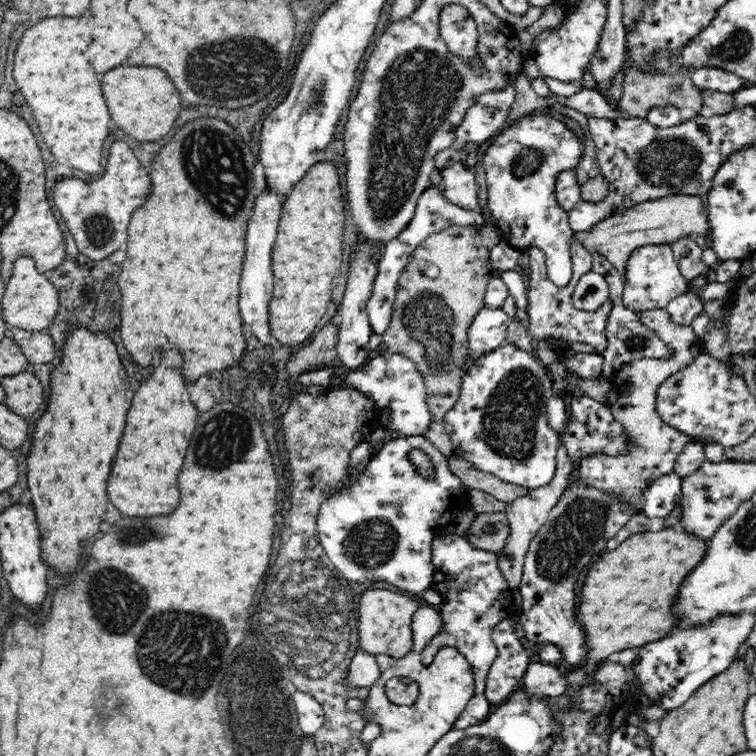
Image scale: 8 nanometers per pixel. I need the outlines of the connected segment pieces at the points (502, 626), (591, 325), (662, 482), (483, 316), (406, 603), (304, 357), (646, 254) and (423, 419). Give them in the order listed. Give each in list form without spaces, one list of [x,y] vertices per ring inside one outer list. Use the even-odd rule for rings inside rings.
[[[517,611],[500,620],[493,628],[491,638],[498,649],[498,656],[488,672],[485,696],[492,708],[508,701],[508,698],[526,674],[530,662],[530,654],[514,634],[513,620],[516,620]]]
[[[574,237],[574,242],[571,244],[572,276],[570,283],[564,287],[558,287],[548,279],[545,266],[545,253],[540,248],[530,246],[519,251],[521,254],[527,252],[530,256],[529,266],[527,266],[525,272],[528,288],[527,317],[529,324],[527,329],[534,338],[534,341],[586,342],[586,344],[594,346],[596,349],[595,353],[601,356],[606,351],[607,338],[605,328],[609,310],[607,308],[600,308],[594,312],[586,312],[578,310],[571,301],[578,280],[582,278],[585,272],[591,270],[593,263],[592,254],[583,244],[580,244],[580,238]]]
[[[674,471],[652,480],[644,490],[641,511],[650,518],[666,518],[681,502],[681,482],[682,479]]]
[[[486,306],[474,317],[467,332],[470,362],[508,342],[507,328],[510,320],[502,309]]]
[[[368,589],[358,600],[359,648],[362,652],[387,654],[395,659],[406,656],[412,648],[412,616],[423,603],[420,597],[410,593],[398,593],[384,589]]]
[[[331,320],[319,330],[308,345],[291,354],[287,363],[288,372],[299,376],[307,371],[332,365],[337,359],[336,343],[339,327],[336,320]]]
[[[648,244],[634,250],[623,276],[623,303],[633,311],[664,309],[674,298],[687,292],[688,281],[679,271],[674,252],[668,244]]]
[[[388,350],[376,358],[372,358],[364,367],[356,371],[350,370],[332,379],[328,386],[347,384],[358,392],[370,397],[380,410],[390,409],[390,426],[386,428],[397,436],[423,435],[431,422],[428,408],[424,377],[420,376],[416,364],[404,356],[390,353]]]

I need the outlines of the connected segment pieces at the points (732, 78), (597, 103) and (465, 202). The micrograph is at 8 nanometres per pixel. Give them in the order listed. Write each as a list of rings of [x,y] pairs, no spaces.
[[[700,67],[692,70],[692,81],[702,91],[718,91],[735,93],[747,84],[742,77],[724,69],[714,67]]]
[[[584,88],[569,97],[560,96],[551,92],[547,98],[554,102],[559,102],[564,106],[571,106],[572,110],[582,112],[586,116],[592,115],[594,117],[608,119],[628,118],[624,112],[621,112],[615,105],[610,104],[609,101],[600,95],[600,92],[596,92],[594,89]]]
[[[458,162],[440,171],[442,180],[439,191],[445,200],[464,210],[479,208],[473,169],[467,168],[464,162]]]

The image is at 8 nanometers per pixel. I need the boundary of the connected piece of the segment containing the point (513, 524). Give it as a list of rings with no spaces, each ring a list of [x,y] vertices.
[[[560,444],[557,450],[557,467],[552,480],[546,486],[529,489],[526,496],[522,496],[512,503],[507,504],[505,513],[509,522],[510,532],[504,548],[496,555],[498,568],[502,571],[512,590],[518,590],[521,583],[523,566],[530,542],[532,542],[540,527],[546,522],[549,512],[564,495],[566,488],[569,488],[570,476],[572,474],[574,474],[574,461],[568,456],[567,448],[563,444]]]

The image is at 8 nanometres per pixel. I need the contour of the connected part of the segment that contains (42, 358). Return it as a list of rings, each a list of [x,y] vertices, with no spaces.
[[[14,328],[14,340],[20,346],[31,366],[47,363],[54,359],[55,344],[49,334],[42,331],[25,331]]]

